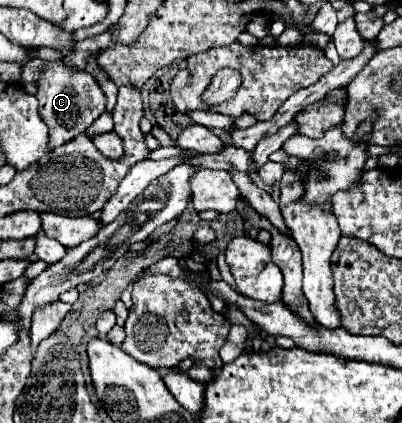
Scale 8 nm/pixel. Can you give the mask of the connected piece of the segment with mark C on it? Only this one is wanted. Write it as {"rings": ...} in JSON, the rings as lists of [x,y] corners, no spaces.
{"rings":[[[46,61],[46,69],[40,75],[40,87],[36,97],[40,101],[40,117],[48,125],[50,149],[60,147],[72,141],[76,135],[84,133],[106,109],[106,97],[98,83],[92,79],[92,75],[86,71],[70,71],[64,61]]]}

